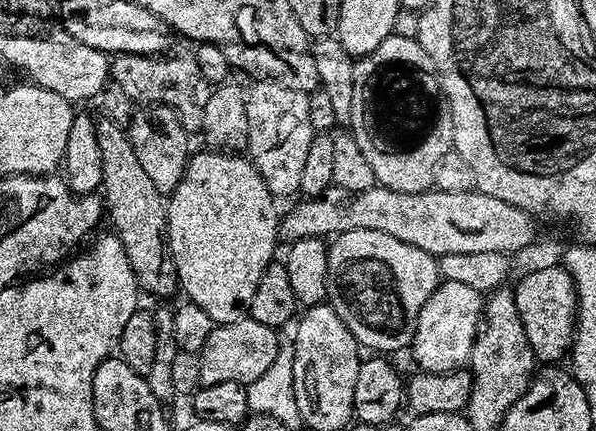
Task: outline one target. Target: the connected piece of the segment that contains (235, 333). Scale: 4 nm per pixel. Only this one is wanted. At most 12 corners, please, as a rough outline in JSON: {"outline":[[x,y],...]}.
{"outline":[[249,315],[216,325],[197,354],[201,386],[261,379],[276,330]]}

